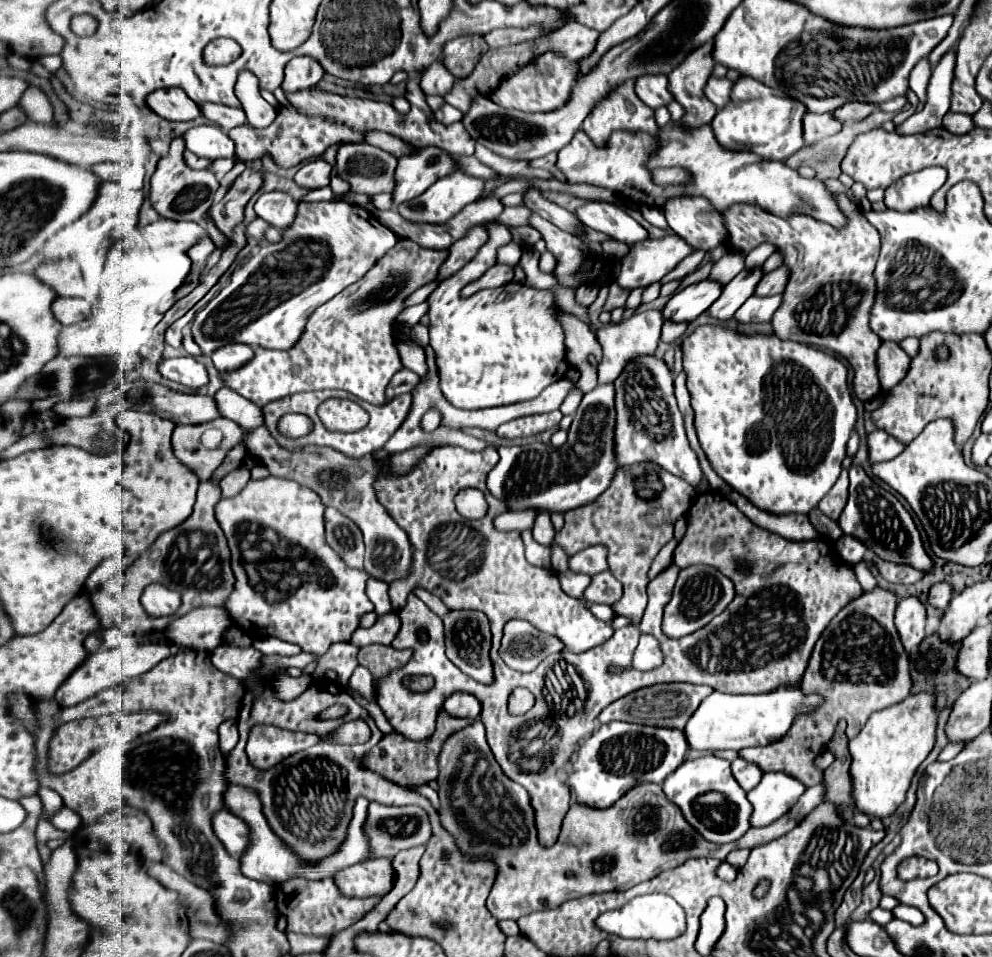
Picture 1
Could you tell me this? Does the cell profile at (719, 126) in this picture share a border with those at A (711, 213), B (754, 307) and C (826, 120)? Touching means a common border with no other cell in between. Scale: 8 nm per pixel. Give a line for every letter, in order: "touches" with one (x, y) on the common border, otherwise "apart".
A: apart
B: apart
C: touches (802, 129)

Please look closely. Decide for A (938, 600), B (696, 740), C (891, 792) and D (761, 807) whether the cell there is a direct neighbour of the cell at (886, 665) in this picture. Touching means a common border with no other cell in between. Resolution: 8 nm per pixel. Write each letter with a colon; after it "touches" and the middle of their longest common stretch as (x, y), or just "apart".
A: apart
B: touches (794, 719)
C: touches (879, 710)
D: touches (789, 774)

